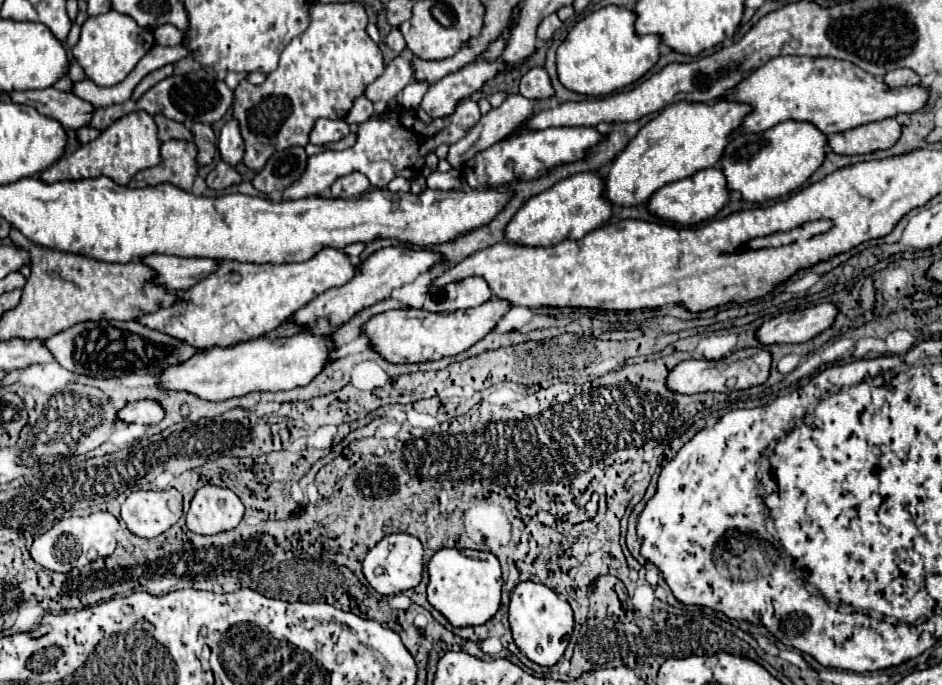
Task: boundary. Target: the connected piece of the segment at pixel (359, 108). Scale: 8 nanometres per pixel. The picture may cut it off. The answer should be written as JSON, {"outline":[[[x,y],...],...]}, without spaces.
{"outline":[[[361,95],[361,97],[357,97],[353,109],[347,113],[345,121],[347,121],[351,127],[355,127],[355,125],[361,125],[361,123],[365,123],[367,119],[371,119],[373,113],[375,113],[373,103],[371,103],[365,95]]]}

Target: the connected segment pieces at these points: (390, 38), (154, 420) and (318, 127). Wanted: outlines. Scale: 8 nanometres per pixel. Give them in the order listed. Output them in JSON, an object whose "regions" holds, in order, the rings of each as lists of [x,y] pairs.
{"regions":[[[[391,29],[391,33],[387,35],[387,45],[395,51],[395,53],[401,53],[405,47],[407,47],[407,43],[405,43],[405,39],[403,39],[403,35],[401,35],[401,31],[399,29]]],[[[137,401],[119,409],[117,423],[137,423],[137,425],[157,425],[163,419],[163,409],[155,401]]],[[[319,119],[309,135],[309,141],[313,145],[325,145],[341,141],[349,133],[349,125],[343,119]]]]}

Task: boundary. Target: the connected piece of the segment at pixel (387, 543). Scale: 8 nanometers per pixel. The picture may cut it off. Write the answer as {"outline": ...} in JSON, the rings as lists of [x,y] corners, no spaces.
{"outline":[[[407,533],[383,537],[363,559],[363,575],[379,595],[397,595],[419,585],[423,573],[423,546]]]}

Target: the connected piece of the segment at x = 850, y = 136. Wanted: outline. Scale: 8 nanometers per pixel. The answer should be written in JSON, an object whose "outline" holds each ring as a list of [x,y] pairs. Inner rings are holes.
{"outline":[[[883,119],[827,137],[827,145],[837,155],[863,155],[877,149],[889,149],[897,143],[901,125],[895,119]]]}

